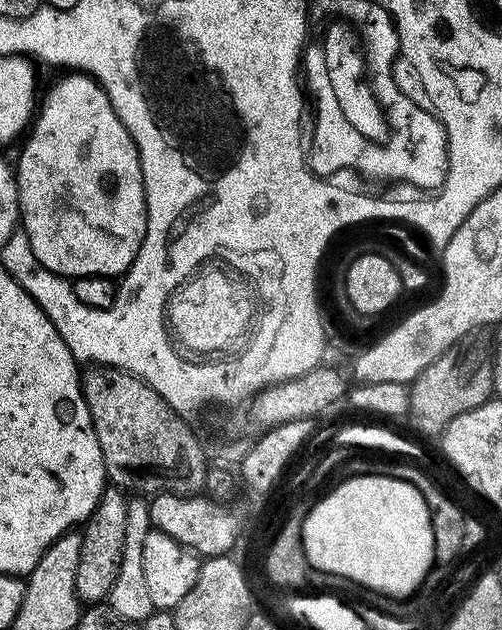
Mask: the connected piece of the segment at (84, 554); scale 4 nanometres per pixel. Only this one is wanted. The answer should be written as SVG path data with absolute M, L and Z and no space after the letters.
M107 486L96 509L92 509L92 513L81 528L82 544L80 565L76 565L76 593L83 604L98 605L94 603L100 602L101 599L103 602L116 581L124 553L124 528L128 526L127 502L128 495L123 488Z

